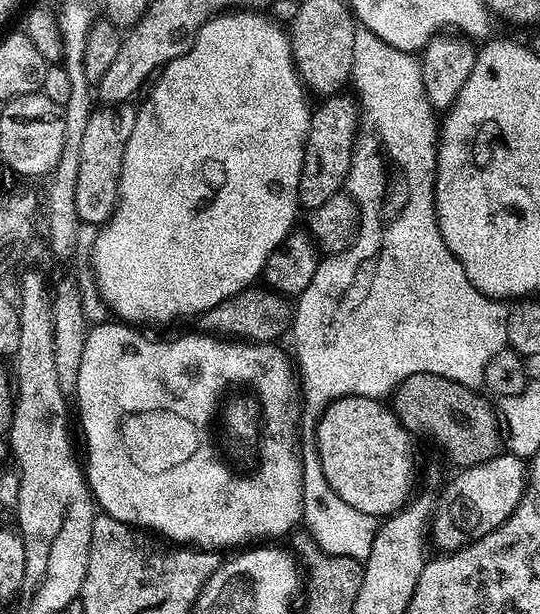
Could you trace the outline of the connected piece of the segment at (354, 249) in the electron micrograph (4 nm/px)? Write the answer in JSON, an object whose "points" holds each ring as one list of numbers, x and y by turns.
{"points":[[359,27,356,28,353,35,353,67,351,68,351,74,353,85,356,85,358,91,363,95,361,113,365,121,367,117,368,123,371,124,370,132,374,136,381,138,382,141,387,141,387,149,391,149,391,153,395,153,395,161,399,161,399,165,395,165,395,169,379,169,379,165,375,165,375,169,367,169,367,161,351,161,345,189,346,192,350,193,351,198,355,200,355,204,358,205,361,214,357,236,345,251,324,256,320,260,317,271,309,283,309,287,305,287,305,291,298,294,296,301,299,302,294,302,293,320,289,325,289,333,290,336,295,336,295,353,293,352,293,357,297,362,298,374,301,376,301,400,303,402,303,419,301,422,303,515,301,521,304,526,307,524,307,529,311,532,312,539,323,548,320,550,324,554,345,555,349,559,357,559,362,563,366,561,369,551,373,547,373,539,375,538,375,532,380,527,380,522,374,517,365,515,365,511,357,511,357,507,349,507,349,503,345,503,345,499,341,499,341,495,337,495,337,491,333,491,333,487,325,479,323,468,321,467,321,459,319,458,319,451,315,448,315,427,319,424,319,416,327,410,331,402,342,397,375,397,376,395,383,395,379,393,387,393,387,395,394,394,396,387,402,381,409,379,409,375,417,375,418,373,441,375,447,379,453,379,462,385,470,385,472,387,482,386,483,372,485,371,487,361,502,349,508,348,508,306,499,299,492,300,489,304,489,298,484,293,479,293,477,287,473,287,473,283,467,281,467,276,461,267,461,263,449,251,449,247,445,247,445,239,441,235,439,220,435,214,435,168,437,167,437,159,439,158,437,142,440,126,437,124,436,110,432,109,429,99,423,94,423,71,416,54,405,50,398,50,397,47,390,46,389,43,383,42,379,37,378,39,373,39,373,35,369,35,369,29]]}

